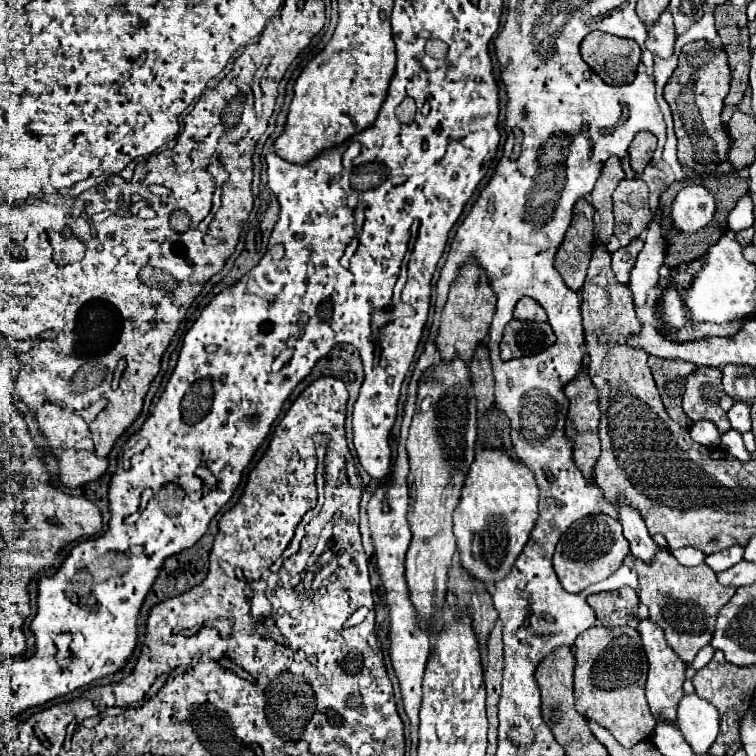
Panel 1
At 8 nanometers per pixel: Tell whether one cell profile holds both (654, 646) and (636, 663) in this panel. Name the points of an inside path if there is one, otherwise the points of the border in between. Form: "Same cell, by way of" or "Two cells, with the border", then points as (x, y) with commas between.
Two cells, with the border (637, 629), (642, 636), (644, 651), (649, 663), (645, 696), (650, 711), (657, 722)

